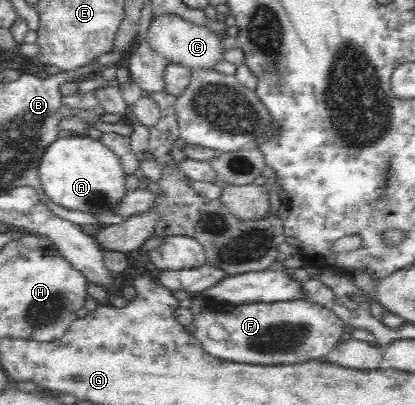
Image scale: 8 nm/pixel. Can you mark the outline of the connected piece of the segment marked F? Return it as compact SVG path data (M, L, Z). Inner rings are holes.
M204 296L192 299L190 311L196 330L193 333L197 341L201 342L205 351L214 358L223 358L247 365L281 366L281 364L301 364L309 360L324 360L341 340L346 331L346 323L336 316L333 310L318 306L309 301L297 300L288 302L254 303L247 305L229 305L224 313L210 312L205 307Z

